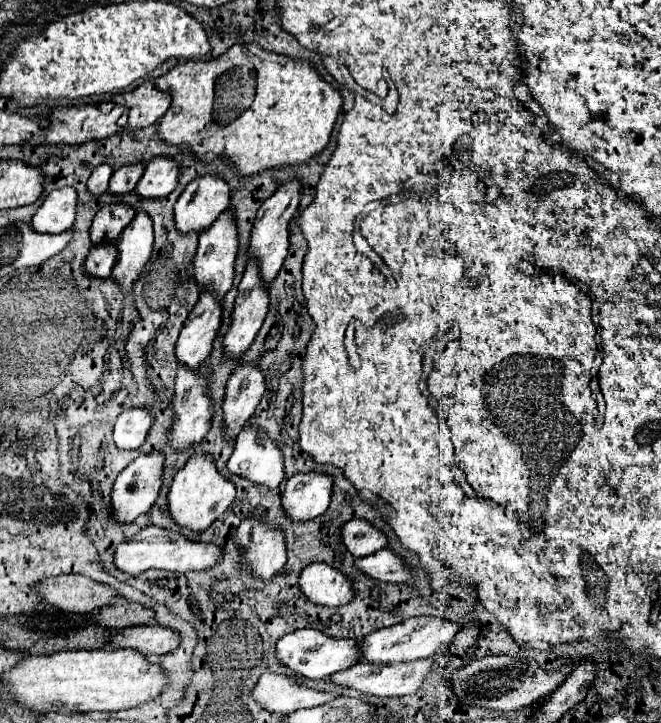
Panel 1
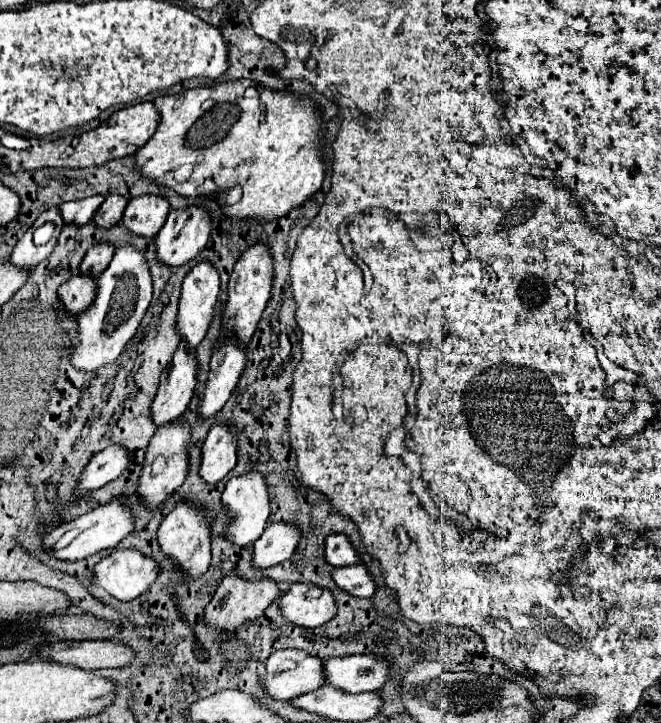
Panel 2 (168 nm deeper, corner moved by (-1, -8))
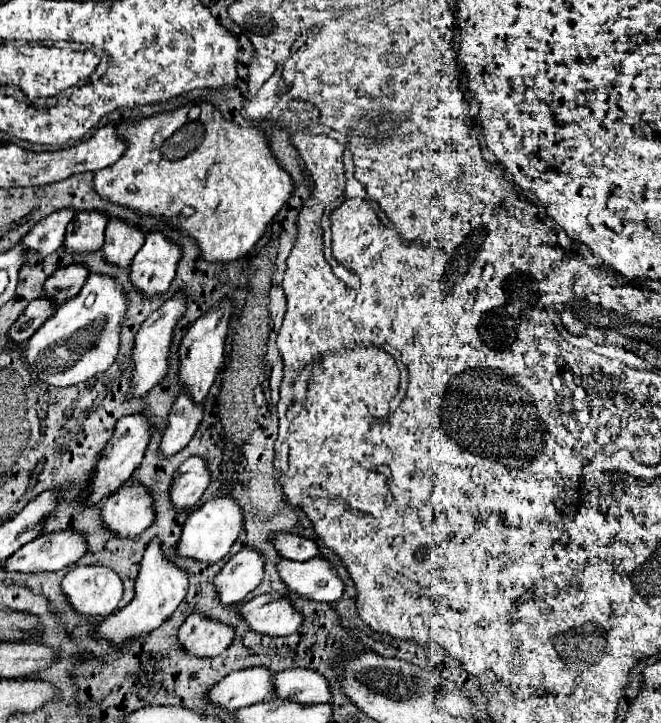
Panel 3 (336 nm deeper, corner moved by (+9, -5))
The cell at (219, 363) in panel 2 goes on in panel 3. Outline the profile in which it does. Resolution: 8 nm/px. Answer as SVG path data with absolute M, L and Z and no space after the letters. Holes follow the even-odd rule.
M182 389L178 399L172 405L168 429L164 431L164 437L160 443L160 453L170 457L170 455L178 453L182 447L186 447L188 441L192 439L192 435L196 433L196 429L200 427L202 417L204 417L204 405L194 403L190 399L190 393L186 393L186 389Z

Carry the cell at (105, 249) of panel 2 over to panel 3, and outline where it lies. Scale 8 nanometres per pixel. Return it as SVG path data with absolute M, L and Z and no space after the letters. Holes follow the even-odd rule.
M66 265L62 269L58 269L48 281L46 281L46 289L44 289L44 295L54 299L56 303L62 303L70 297L74 297L84 281L88 279L88 267L86 265Z

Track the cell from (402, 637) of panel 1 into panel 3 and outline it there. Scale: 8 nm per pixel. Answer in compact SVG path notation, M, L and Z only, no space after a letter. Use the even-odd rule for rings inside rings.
M286 669L274 675L274 687L278 697L292 699L304 705L330 703L332 691L328 679L314 669Z

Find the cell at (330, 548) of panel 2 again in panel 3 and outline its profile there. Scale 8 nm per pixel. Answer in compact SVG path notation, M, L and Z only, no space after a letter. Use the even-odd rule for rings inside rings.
M276 533L274 545L278 553L292 561L310 561L312 557L320 557L320 547L314 539L290 535L290 533Z

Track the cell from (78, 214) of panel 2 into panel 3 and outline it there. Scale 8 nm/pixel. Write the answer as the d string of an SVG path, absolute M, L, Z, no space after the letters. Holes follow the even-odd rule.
M70 207L54 211L50 213L50 217L44 217L42 221L38 221L22 241L30 245L30 253L42 253L42 255L52 253L62 247L66 227L74 215L76 211Z

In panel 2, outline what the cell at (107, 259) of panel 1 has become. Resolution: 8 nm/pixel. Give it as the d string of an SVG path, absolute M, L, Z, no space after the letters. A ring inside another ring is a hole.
M78 274L58 288L58 300L68 314L78 314L84 312L88 304L92 304L94 290L96 290L94 278Z

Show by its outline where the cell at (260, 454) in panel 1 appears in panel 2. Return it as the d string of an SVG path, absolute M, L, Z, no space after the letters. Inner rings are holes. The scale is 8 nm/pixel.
M248 472L244 476L230 478L220 500L224 504L224 510L230 516L230 522L224 528L224 540L228 540L238 548L246 548L254 544L262 536L270 514L270 500L268 500L268 488L266 488L264 476L260 476L258 472Z

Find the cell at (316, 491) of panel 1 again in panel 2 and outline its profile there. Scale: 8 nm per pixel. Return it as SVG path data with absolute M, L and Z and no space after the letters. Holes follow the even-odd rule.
M268 524L264 534L252 544L252 566L270 568L288 560L300 540L300 530L292 524Z

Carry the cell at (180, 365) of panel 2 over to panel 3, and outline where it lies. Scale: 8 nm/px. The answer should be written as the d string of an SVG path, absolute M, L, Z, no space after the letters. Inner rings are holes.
M146 413L126 415L126 417L122 417L116 423L116 431L114 431L112 439L108 441L108 445L106 445L106 449L104 449L100 461L98 461L96 475L92 479L90 497L88 497L90 503L98 503L102 497L114 493L118 487L122 487L130 479L132 471L144 459L144 453L146 453L148 443L150 443L150 437L152 437L152 431L154 431L154 423L152 423L152 419Z

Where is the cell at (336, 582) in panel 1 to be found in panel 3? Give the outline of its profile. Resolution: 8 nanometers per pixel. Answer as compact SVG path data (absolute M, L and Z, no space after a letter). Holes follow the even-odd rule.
M264 593L240 607L248 625L266 635L292 635L300 629L304 615L280 593Z

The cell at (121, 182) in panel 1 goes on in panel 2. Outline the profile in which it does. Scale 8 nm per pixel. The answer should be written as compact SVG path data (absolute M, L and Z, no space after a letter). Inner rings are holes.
M114 194L106 196L106 200L100 204L96 214L92 216L92 222L98 228L112 228L114 224L118 224L122 220L126 204L128 204L128 200L124 196L114 196Z

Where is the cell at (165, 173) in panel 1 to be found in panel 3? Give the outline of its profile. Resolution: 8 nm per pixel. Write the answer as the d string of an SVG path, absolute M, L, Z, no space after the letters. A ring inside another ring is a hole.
M112 217L106 225L106 241L102 247L104 259L118 263L118 265L130 265L134 255L144 245L144 229L132 223L126 223L120 217Z

